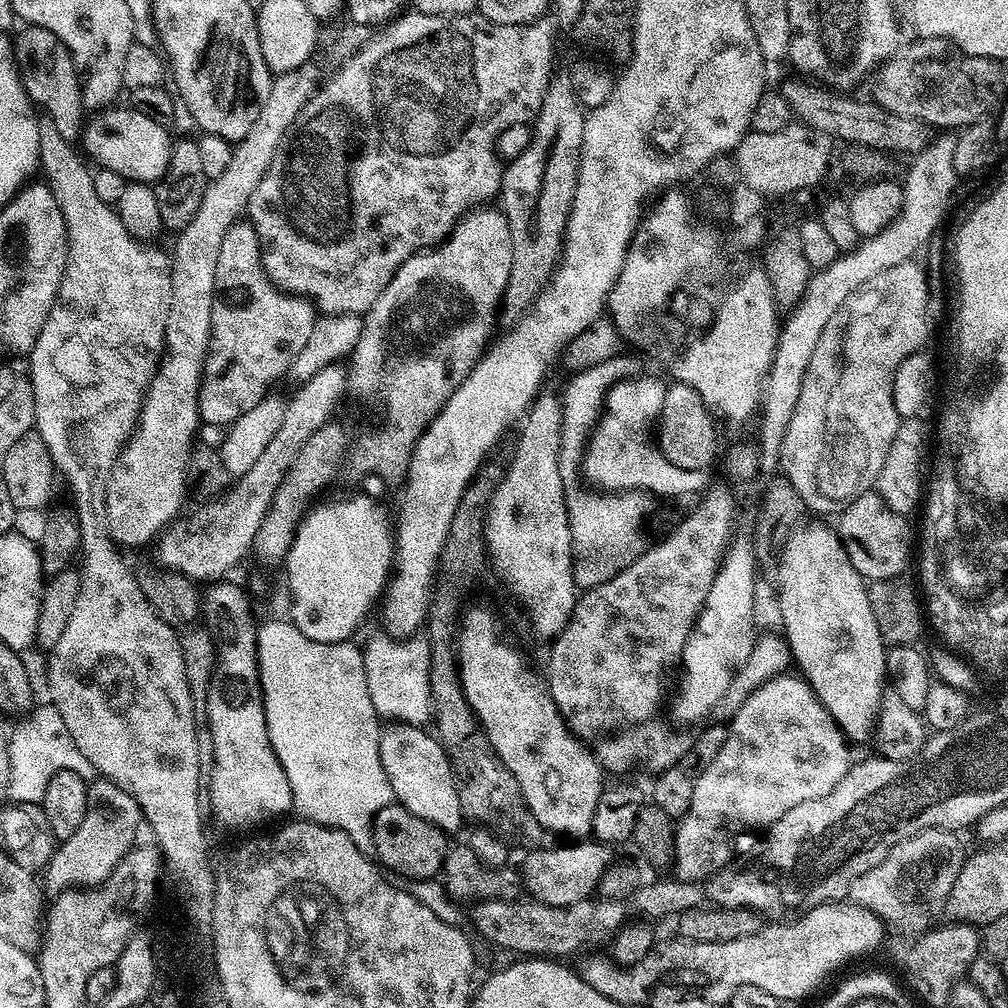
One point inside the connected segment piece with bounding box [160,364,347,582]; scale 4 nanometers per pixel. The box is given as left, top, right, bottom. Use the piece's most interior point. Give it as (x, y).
(218, 535)

